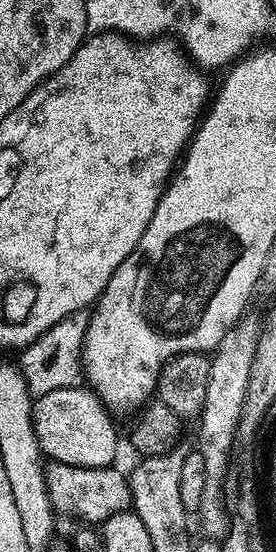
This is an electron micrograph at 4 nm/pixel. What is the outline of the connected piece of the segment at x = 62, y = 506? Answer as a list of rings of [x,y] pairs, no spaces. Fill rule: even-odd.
[[[50,463],[45,470],[49,483],[51,502],[58,513],[69,516],[82,516],[82,521],[90,525],[100,525],[101,521],[111,518],[113,514],[130,511],[133,495],[129,492],[126,473],[120,472],[117,466],[107,468],[84,468]]]

